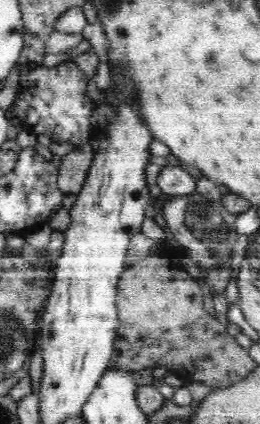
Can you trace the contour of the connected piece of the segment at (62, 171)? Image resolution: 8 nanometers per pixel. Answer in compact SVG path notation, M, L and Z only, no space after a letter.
M77 147L64 155L58 166L58 188L64 195L77 195L83 187L93 159L91 147Z

